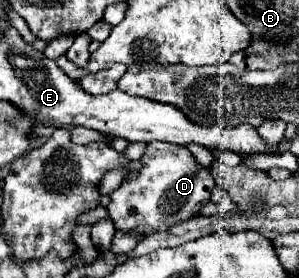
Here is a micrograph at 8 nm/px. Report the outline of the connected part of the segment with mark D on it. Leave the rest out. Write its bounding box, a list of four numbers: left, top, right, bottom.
[107,144,217,236]

